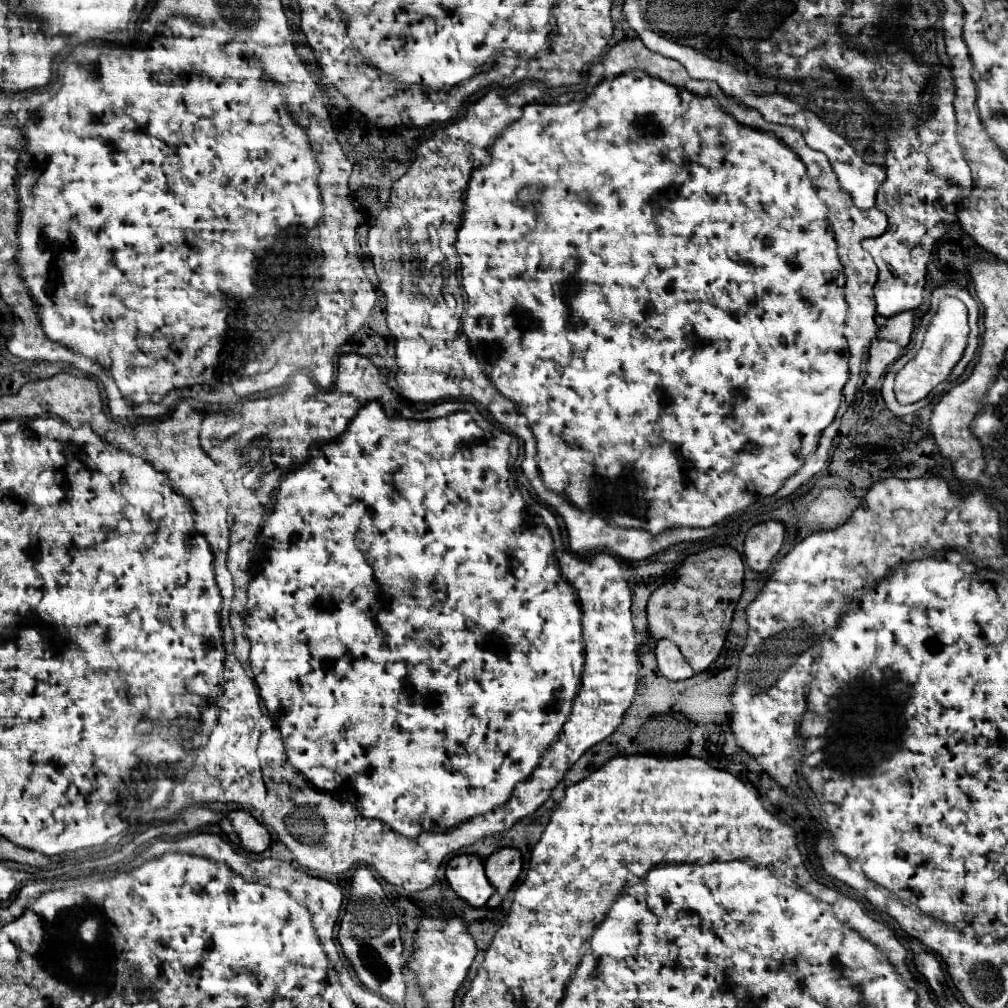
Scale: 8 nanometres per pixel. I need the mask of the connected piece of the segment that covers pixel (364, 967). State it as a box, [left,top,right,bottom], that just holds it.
[339,867,405,1003]

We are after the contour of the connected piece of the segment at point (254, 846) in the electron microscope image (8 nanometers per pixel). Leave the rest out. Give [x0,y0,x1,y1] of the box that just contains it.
[219,809,271,853]

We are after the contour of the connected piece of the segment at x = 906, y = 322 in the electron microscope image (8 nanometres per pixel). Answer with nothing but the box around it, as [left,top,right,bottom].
[875,311,913,347]

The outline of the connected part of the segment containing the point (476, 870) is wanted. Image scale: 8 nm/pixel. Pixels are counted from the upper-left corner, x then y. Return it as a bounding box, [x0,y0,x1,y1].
[445,855,493,907]

